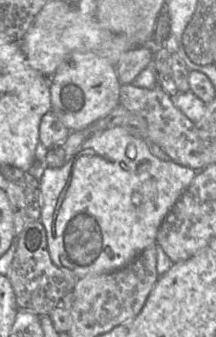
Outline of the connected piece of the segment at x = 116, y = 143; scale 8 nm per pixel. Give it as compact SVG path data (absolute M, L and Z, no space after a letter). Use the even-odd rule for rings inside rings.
M116 126L88 137L79 151L63 166L45 167L39 179L40 221L46 229L52 259L55 262L59 259L78 278L124 267L143 250L156 245L161 223L196 174L196 170L173 160L156 157L151 153L147 140L132 135L124 126Z

